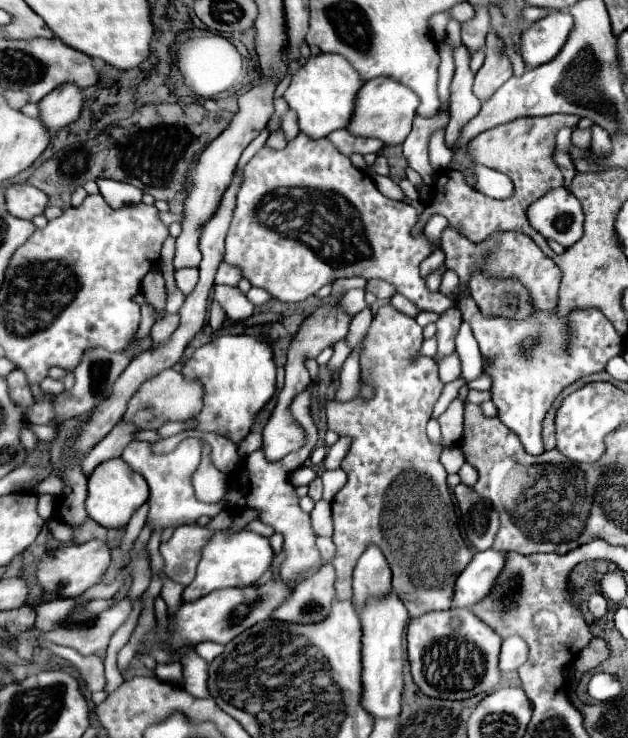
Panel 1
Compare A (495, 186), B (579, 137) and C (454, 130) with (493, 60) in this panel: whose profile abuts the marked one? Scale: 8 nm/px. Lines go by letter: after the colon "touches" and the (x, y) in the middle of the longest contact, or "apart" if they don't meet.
A: apart
B: apart
C: touches (472, 92)

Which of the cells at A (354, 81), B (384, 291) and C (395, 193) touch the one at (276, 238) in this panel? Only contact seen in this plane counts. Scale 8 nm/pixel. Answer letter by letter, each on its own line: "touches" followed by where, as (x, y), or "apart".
A: touches (312, 137)
B: touches (385, 281)
C: touches (381, 192)

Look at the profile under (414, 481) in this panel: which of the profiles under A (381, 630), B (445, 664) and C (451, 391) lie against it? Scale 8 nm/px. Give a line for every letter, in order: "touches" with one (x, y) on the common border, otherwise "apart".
A: touches (401, 602)
B: touches (429, 610)
C: touches (437, 401)

